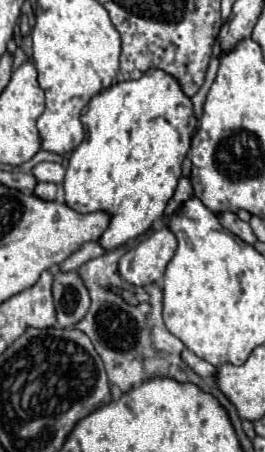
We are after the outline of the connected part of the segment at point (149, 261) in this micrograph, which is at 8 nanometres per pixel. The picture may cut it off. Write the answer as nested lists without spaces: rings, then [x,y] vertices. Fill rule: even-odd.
[[[161,227],[119,259],[119,275],[133,287],[159,283],[175,249],[175,235],[167,227]]]

